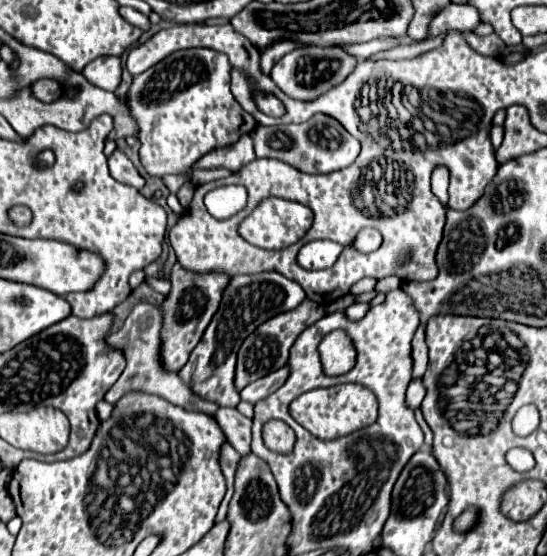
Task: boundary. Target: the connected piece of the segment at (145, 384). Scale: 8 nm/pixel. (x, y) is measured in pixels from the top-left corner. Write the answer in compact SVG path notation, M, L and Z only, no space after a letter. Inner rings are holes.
M138 304L136 308L132 308L128 318L124 320L124 326L108 338L112 342L112 346L118 346L120 350L124 350L128 364L126 364L122 376L118 378L118 382L108 390L106 402L110 402L114 406L128 392L146 392L146 394L158 394L158 396L166 398L168 402L178 404L186 410L204 412L208 416L214 416L218 410L218 406L214 402L206 402L200 396L196 396L194 392L190 392L188 386L184 386L184 382L178 378L176 372L162 372L160 358L158 358L158 346L160 346L158 332L160 332L158 308L154 308L150 304Z

